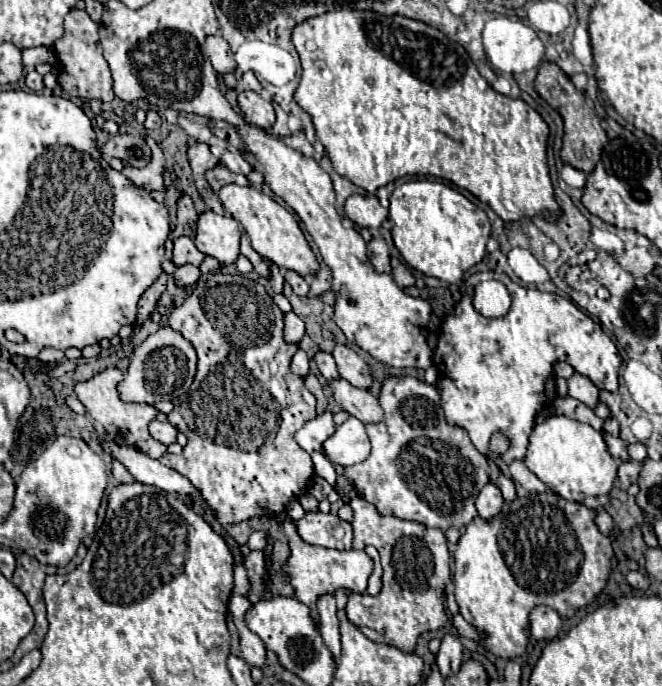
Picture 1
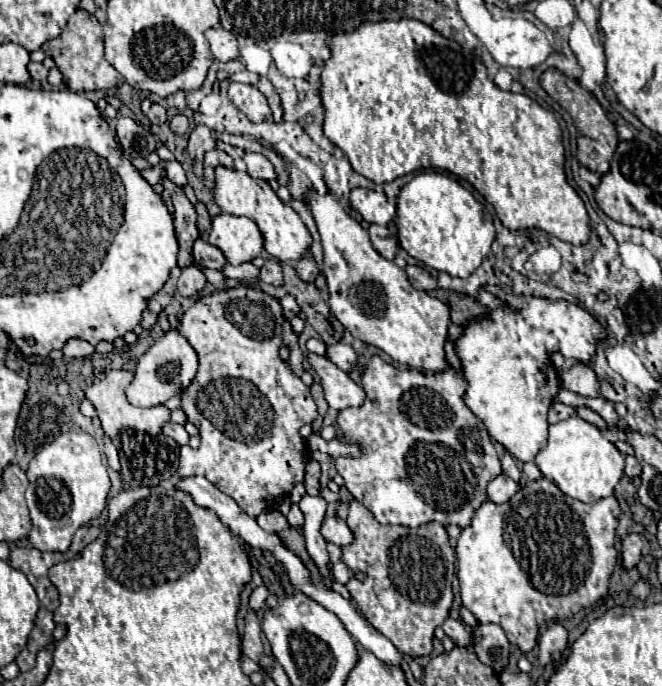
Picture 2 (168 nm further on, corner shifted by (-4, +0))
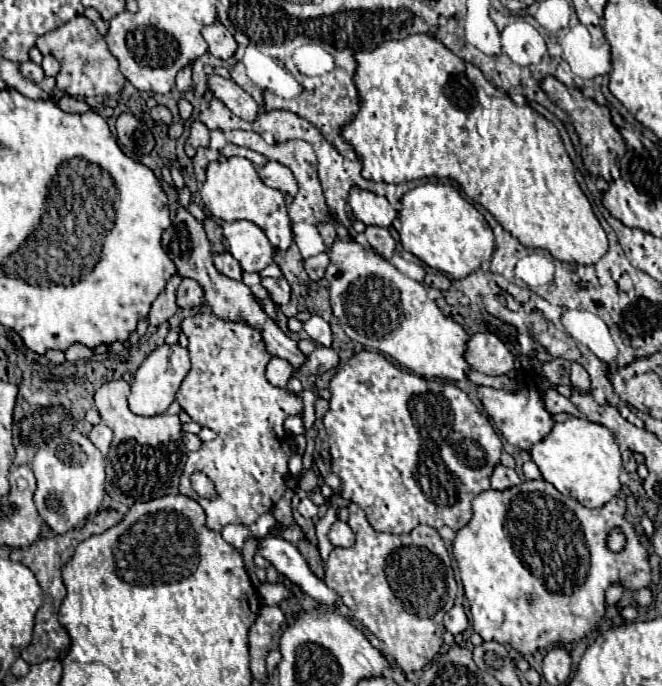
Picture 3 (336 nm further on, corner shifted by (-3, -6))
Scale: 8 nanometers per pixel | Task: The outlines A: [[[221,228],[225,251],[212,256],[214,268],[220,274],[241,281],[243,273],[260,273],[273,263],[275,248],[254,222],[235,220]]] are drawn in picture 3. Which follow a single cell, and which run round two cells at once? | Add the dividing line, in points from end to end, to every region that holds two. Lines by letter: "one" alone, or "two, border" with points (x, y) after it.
A: two, border (225, 251), (233, 257), (243, 272)

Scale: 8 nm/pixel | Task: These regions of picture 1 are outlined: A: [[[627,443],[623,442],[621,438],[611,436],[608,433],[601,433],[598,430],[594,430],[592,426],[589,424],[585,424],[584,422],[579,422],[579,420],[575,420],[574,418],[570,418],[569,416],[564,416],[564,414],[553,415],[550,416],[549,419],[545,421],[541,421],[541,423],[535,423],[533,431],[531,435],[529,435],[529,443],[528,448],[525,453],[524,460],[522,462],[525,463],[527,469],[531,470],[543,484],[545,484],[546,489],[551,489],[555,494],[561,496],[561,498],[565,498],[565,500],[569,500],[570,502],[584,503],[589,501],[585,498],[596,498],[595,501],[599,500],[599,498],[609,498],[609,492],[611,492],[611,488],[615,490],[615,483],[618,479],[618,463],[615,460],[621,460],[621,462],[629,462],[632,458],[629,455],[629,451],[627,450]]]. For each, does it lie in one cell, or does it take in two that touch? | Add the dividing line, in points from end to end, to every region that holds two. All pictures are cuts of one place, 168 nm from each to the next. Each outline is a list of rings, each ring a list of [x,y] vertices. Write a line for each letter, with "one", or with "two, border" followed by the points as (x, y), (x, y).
A: two, border (603, 433), (602, 436), (608, 452), (615, 459)

